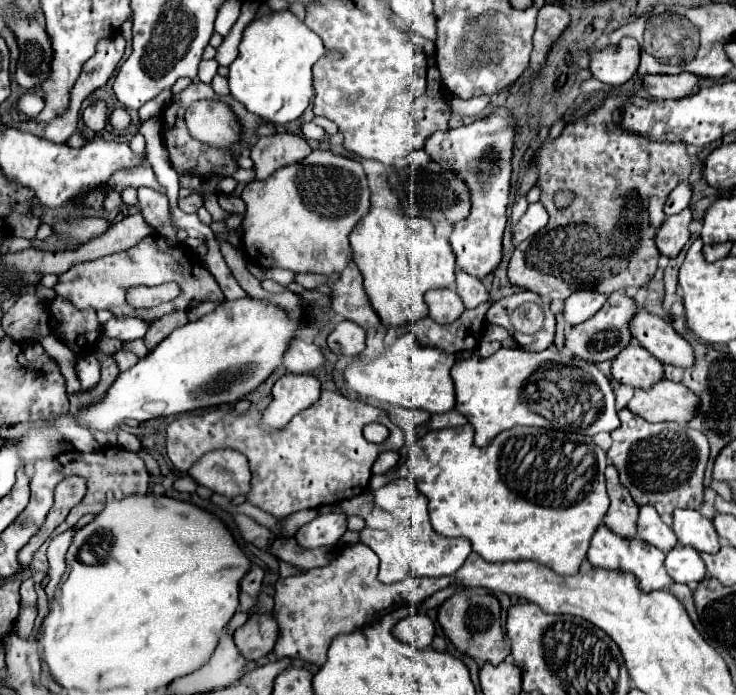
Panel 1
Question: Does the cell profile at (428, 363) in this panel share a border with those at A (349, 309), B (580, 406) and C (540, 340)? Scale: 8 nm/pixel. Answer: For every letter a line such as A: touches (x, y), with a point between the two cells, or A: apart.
A: touches (374, 357)
B: touches (454, 385)
C: apart

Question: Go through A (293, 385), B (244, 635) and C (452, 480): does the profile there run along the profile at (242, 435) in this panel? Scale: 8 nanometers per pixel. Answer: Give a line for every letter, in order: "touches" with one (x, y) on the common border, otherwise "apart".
A: touches (289, 421)
B: apart
C: touches (368, 482)

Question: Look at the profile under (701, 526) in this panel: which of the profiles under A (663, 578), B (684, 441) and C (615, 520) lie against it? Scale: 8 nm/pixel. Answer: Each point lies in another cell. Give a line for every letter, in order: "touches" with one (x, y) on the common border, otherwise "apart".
A: apart
B: touches (683, 508)
C: apart

